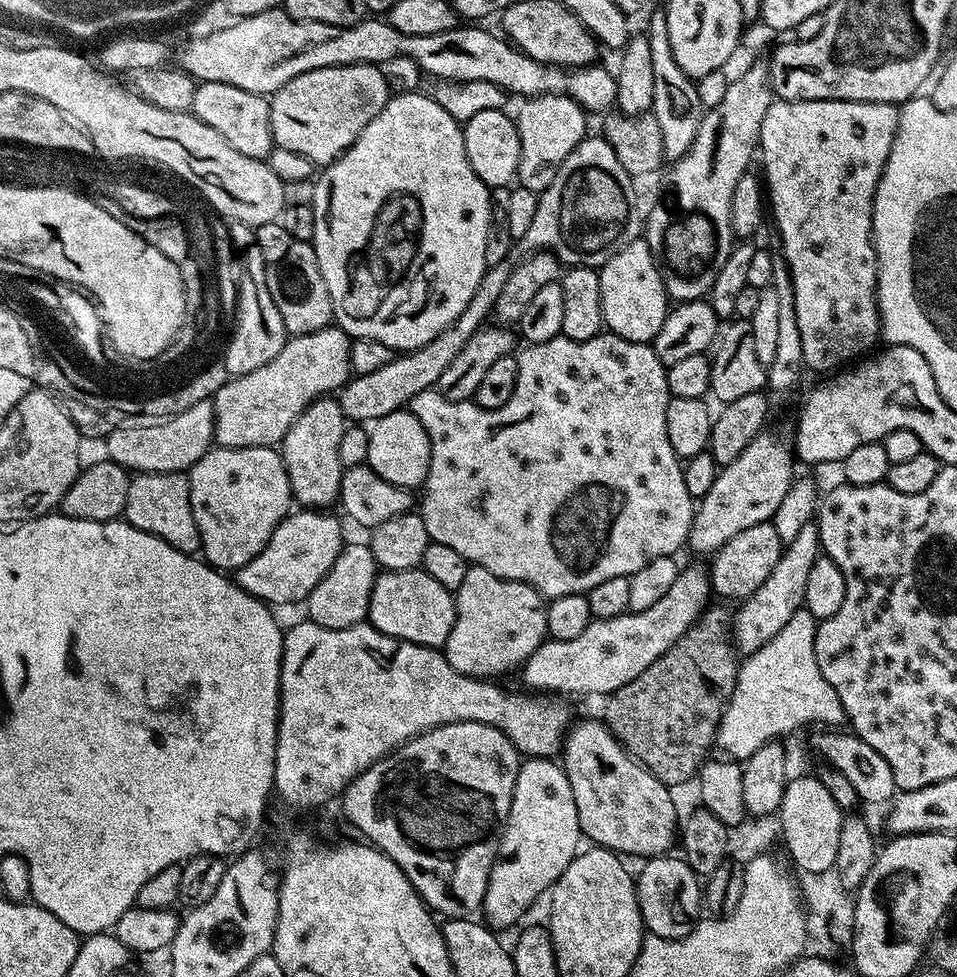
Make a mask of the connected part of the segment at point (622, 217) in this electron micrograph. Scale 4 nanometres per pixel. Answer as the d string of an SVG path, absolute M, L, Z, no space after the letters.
M589 135L562 162L554 182L539 193L534 222L518 241L521 253L551 250L561 265L599 269L618 250L642 232L642 217L634 202L632 175L622 168L610 142L603 135Z

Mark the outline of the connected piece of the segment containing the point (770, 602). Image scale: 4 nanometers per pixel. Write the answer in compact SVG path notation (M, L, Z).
M815 523L802 526L798 538L794 538L794 542L787 544L781 552L778 566L774 566L770 578L766 578L766 582L762 582L762 586L758 586L758 590L754 590L754 594L737 607L740 609L735 609L731 634L737 653L749 654L766 646L794 617L795 612L804 607L806 578L821 552L819 527Z

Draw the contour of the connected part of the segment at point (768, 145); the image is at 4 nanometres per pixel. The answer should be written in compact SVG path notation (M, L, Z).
M773 99L766 118L762 118L762 130L758 145L759 159L764 159L763 183L766 185L766 200L770 205L770 216L776 219L776 232L780 235L779 251L788 263L790 278L794 286L794 314L798 314L798 334L802 334L802 354L804 367L820 374L832 374L861 359L877 347L876 339L882 336L880 309L876 306L876 267L875 259L870 258L870 213L872 200L876 197L876 184L888 161L890 150L900 121L900 108L895 104L866 102L865 100L781 100Z

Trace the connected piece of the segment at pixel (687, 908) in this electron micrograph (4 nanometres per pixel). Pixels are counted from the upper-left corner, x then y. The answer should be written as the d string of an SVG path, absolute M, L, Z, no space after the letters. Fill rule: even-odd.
M665 854L663 856L654 856L643 861L644 864L634 876L636 886L636 901L640 917L644 923L645 929L651 935L661 936L667 940L677 940L686 934L690 934L696 929L697 924L702 919L702 880L697 876L695 870L688 865L688 861L676 854Z

